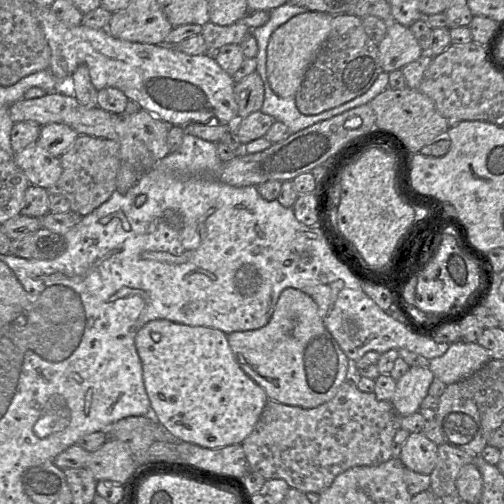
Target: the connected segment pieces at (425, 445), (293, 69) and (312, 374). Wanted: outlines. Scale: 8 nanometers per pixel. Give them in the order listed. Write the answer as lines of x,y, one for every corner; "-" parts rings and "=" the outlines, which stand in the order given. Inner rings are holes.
410,433
401,448
400,460
405,468
430,475
437,463
437,451
438,445
423,433
=
319,11
298,14
278,27
267,46
266,73
271,89
281,98
295,97
305,74
327,40
332,15
=
296,288
284,289
269,322
255,330
227,334
234,359
240,368
276,402
313,408
331,400
350,376
352,362
326,329
311,296

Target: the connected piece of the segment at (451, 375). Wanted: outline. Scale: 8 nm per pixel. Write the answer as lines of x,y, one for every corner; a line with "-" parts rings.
456,341
442,356
431,359
428,368
448,385
470,376
491,359
488,350
477,342

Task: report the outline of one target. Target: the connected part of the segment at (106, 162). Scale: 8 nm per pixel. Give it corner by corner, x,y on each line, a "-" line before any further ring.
78,135
72,146
59,158
61,176
55,185
46,190
50,194
64,196
70,203
70,211
86,216
105,203
116,190
120,168
120,148
117,140

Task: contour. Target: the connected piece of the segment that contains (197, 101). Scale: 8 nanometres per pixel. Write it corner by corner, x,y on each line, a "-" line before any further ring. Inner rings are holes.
33,2
33,16
37,19
39,25
41,26
44,35
46,37
46,40
48,42
48,45
51,49
51,59
48,70
55,76
57,80
62,80
68,76
71,76
78,68
78,66
85,64
89,68
91,82
93,86
96,88
96,90
99,91
106,87
118,88
128,97
129,100
137,102
141,106
141,109
150,112
152,115
166,122
168,125
185,126
189,123
219,123
219,124
234,125
238,120
238,105
234,95
235,82
233,80
233,77
230,76
219,66
213,54
206,53
200,55
188,55
186,53
177,50
175,48
175,45
130,42
112,36
107,31
107,29
93,29
83,24
77,26
68,26
52,12
51,8
38,6
34,2

